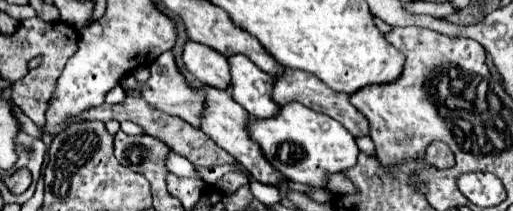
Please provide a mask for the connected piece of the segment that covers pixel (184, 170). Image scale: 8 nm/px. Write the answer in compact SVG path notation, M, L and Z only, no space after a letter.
M172 151L172 157L168 157L168 171L178 177L196 177L196 179L200 177L198 171L194 169L194 165L190 161L186 161L184 157L176 155L174 151Z

